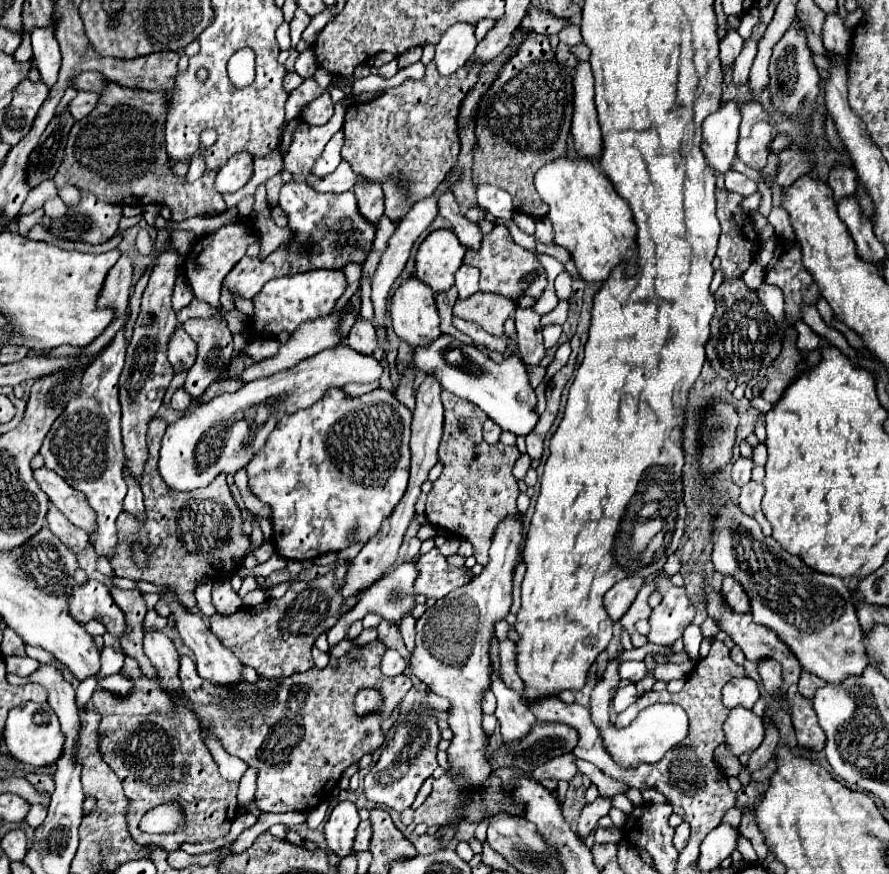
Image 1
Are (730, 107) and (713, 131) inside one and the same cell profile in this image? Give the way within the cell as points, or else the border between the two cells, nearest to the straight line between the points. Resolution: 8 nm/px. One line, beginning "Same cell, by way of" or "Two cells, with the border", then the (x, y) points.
Same cell, by way of (720, 119)

